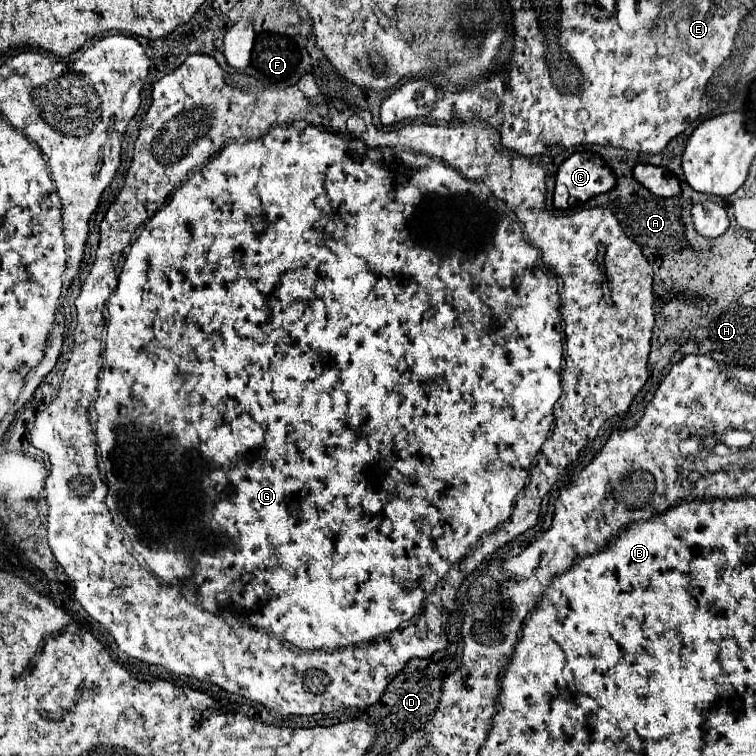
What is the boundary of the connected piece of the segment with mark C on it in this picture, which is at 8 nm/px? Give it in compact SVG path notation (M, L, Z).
M573 153L561 163L555 177L553 207L573 209L587 199L615 187L615 177L605 161L595 153Z

